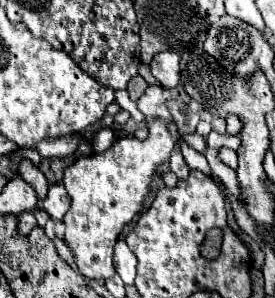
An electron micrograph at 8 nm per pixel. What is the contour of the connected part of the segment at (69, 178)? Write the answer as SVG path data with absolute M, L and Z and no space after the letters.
M150 85L137 101L139 110L146 115L146 123L148 123L148 131L150 131L150 135L144 141L140 141L140 139L116 139L108 151L104 151L100 155L78 157L68 169L64 169L62 185L66 187L66 191L72 199L72 207L68 211L68 215L64 217L64 223L66 223L66 237L64 239L76 257L76 265L78 265L80 273L88 279L106 281L106 279L116 275L116 269L112 263L114 245L116 245L122 229L142 211L142 205L144 205L146 197L150 195L152 177L156 173L160 173L162 165L166 165L170 161L170 155L174 151L174 143L172 143L172 135L170 135L168 125L174 123L174 119L172 119L166 105L165 95L166 89L162 85Z

